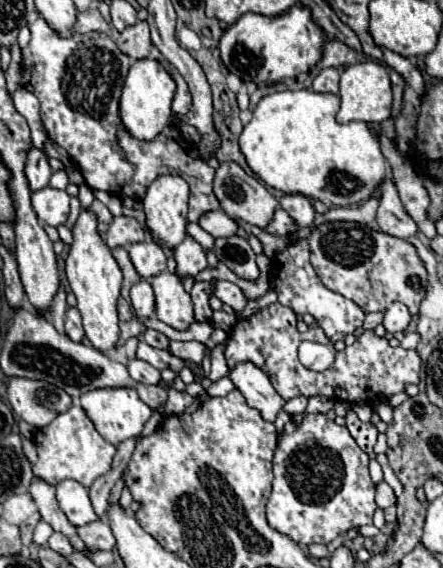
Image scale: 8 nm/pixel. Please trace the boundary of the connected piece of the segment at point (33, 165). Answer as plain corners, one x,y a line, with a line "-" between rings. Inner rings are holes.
36,147
28,149
26,165
24,165
24,175
28,179
30,191
38,191
38,189
44,189
48,185
52,169
48,165
48,157
44,155
44,151
40,151

